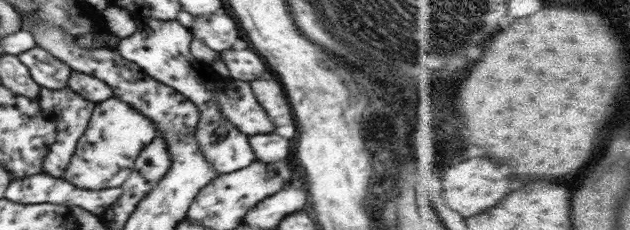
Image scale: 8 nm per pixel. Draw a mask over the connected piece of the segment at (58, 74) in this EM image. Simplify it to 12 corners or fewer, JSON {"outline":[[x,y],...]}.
{"outline":[[41,47],[17,55],[38,86],[66,89],[73,69]]}

